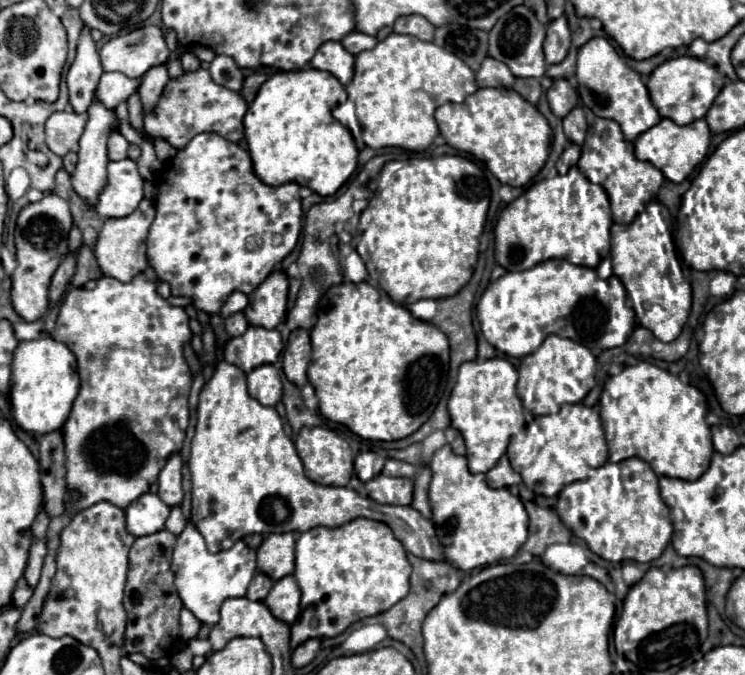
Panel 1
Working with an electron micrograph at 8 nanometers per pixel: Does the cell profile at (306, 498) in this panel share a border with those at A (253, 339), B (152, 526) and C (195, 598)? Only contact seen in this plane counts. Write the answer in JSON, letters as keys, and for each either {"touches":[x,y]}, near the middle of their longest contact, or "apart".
{"A":{"touches":[235,366]},"B":"apart","C":{"touches":[206,543]}}

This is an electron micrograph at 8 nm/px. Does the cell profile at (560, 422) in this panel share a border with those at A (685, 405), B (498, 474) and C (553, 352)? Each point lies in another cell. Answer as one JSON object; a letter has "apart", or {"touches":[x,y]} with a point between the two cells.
{"A":{"touches":[602,425]},"B":{"touches":[514,468]},"C":{"touches":[559,410]}}

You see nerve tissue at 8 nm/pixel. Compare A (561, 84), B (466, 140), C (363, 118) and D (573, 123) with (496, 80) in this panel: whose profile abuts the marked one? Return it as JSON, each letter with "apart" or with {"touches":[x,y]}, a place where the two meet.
{"A":"apart","B":{"touches":[495,87]},"C":{"touches":[475,80]},"D":"apart"}

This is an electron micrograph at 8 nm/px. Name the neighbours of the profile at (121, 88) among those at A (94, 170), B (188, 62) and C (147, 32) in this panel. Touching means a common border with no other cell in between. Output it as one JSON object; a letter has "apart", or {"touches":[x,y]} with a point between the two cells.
{"A":{"touches":[104,104]},"B":"apart","C":{"touches":[123,73]}}

